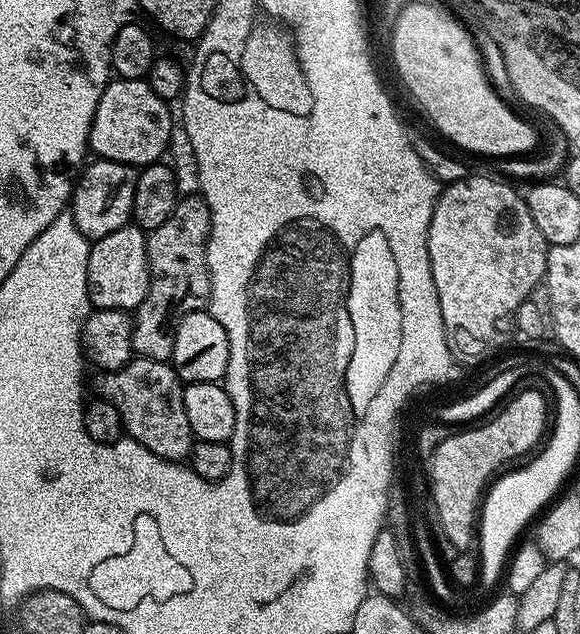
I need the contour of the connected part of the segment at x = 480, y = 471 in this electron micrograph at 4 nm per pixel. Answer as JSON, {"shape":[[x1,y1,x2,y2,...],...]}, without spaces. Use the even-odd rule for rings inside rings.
{"shape":[[538,389,514,392,488,419,452,432,435,447,428,467,437,482,440,508,435,512,435,519,441,524,440,536,449,539,460,551,474,548,479,510,490,482,510,463,528,458,547,436,551,425,551,405,546,394]]}

